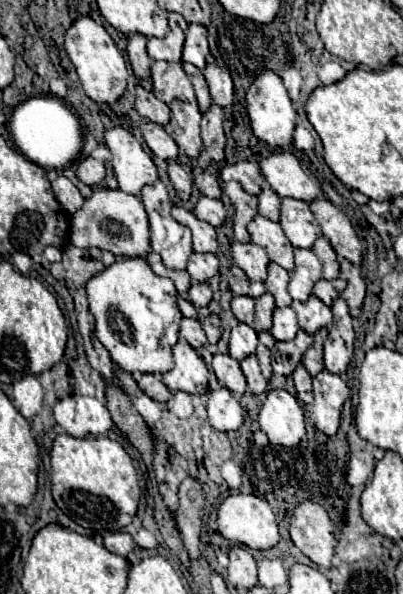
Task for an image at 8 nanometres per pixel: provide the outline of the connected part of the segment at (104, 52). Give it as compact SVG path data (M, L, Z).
M80 16L72 22L72 26L66 30L66 52L76 66L78 78L84 86L84 92L96 100L96 102L114 102L122 96L128 80L128 68L124 62L122 52L114 44L112 36L106 32L106 28L98 22L94 22L90 16Z

